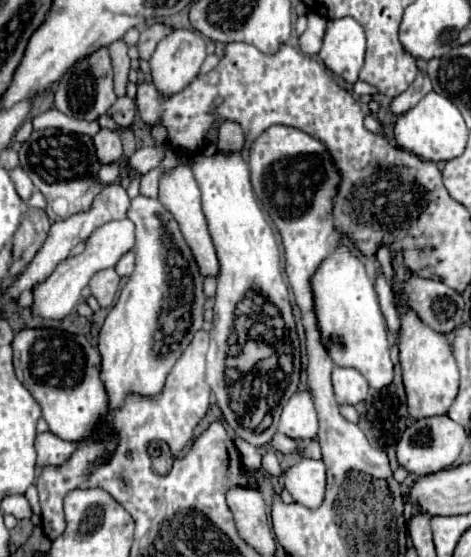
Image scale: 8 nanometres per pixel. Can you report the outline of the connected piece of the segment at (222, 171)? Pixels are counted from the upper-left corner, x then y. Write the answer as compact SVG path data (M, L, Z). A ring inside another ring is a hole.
M240 152L230 154L230 156L224 156L224 154L198 156L192 170L202 192L202 210L204 210L208 230L210 230L212 242L216 246L218 262L220 262L218 288L216 288L216 298L214 298L214 320L212 320L212 330L210 330L210 350L206 356L206 380L216 396L216 402L224 414L224 420L234 428L236 436L246 440L254 448L262 448L270 444L272 436L276 434L280 410L268 412L270 426L262 430L260 434L242 428L236 420L236 414L230 408L230 396L226 388L226 358L228 358L228 338L234 330L236 304L244 300L248 292L258 292L260 296L268 298L278 308L282 308L284 304L286 306L290 304L288 286L280 270L280 250L278 250L274 232L270 224L266 222L266 216L254 196L248 164L244 162Z

